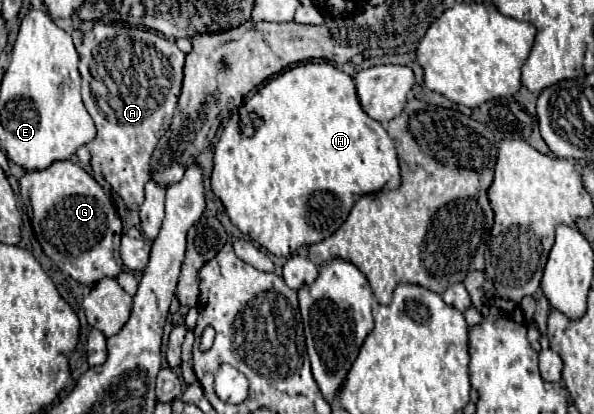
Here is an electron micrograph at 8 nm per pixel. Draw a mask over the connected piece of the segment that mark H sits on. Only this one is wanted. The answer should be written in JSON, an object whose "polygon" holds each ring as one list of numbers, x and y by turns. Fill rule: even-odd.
{"polygon":[[321,61,321,63,301,63,297,67,291,67,283,73,279,73,277,77,273,77,271,81,267,81,251,99,247,99,241,107,239,107,239,119,233,125,223,127,223,133,215,145,213,151,213,173,211,173,211,187,215,197,221,199,221,203,225,205,225,211,231,219,231,223,245,233,247,237,251,237,251,241,255,241,257,245,261,245,263,249,267,249,269,253,277,255,277,257,289,257,293,253,297,253,297,249,301,247,309,247,313,243,319,243,327,237,331,237,347,219,353,203,355,203,355,191,357,191,357,199,361,195,367,193,375,193,381,191,391,179,397,179,397,187,401,185,401,177,399,177,399,163,397,163,397,153,395,153,395,145,391,141,391,137,387,135,387,131,383,129,383,125,375,119,371,119,359,105,357,93,355,93,355,83,349,75,345,75,343,71,335,69,331,63]]}

